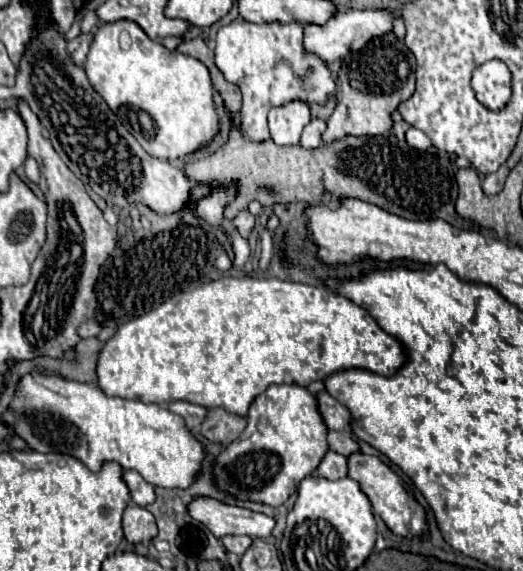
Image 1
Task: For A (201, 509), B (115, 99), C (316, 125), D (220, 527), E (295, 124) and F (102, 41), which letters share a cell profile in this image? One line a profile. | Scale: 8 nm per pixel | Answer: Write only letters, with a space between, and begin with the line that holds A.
A D
B F
C
E

